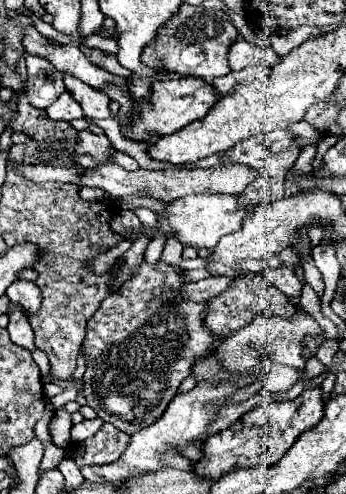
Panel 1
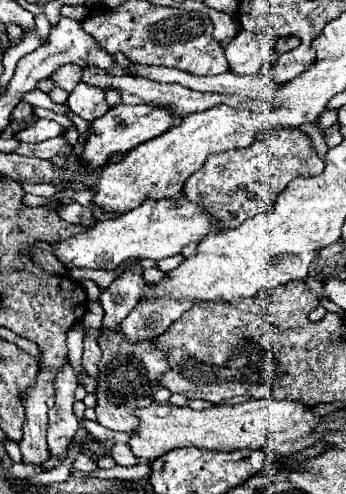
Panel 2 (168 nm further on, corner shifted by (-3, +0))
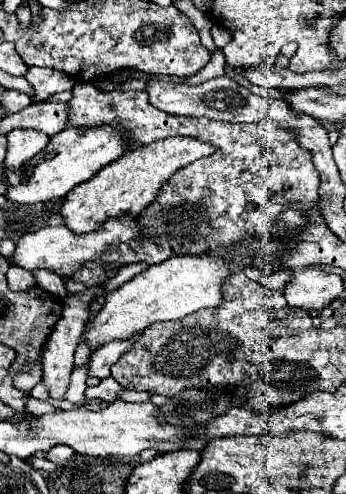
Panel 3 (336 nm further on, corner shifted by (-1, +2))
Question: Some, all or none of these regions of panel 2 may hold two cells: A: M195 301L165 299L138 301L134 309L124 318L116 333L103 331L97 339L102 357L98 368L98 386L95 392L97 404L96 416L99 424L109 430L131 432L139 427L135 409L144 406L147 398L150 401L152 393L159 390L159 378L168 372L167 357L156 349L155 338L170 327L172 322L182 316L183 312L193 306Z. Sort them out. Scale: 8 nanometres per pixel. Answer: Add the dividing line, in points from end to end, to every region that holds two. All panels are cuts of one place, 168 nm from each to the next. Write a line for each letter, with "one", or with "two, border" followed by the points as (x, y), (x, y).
A: two, border (119, 328), (129, 341), (136, 342), (143, 339), (154, 339)

